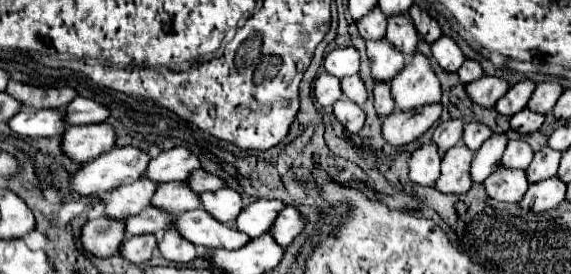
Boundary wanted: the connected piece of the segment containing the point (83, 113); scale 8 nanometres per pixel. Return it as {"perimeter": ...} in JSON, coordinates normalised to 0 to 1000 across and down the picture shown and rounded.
{"perimeter":[[[133,350],[112,401],[116,453],[172,453],[182,445],[189,423],[193,423],[189,394],[140,350]]]}

